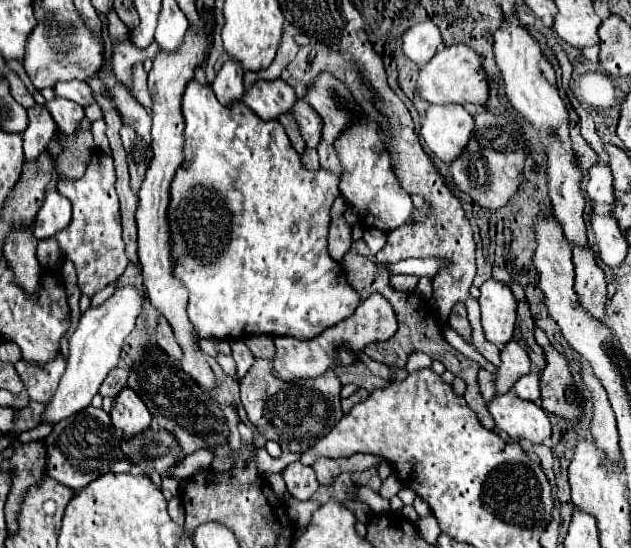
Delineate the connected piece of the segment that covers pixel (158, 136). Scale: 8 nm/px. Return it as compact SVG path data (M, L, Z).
M188 31L184 37L184 45L176 53L166 53L160 49L152 71L148 73L148 87L152 95L152 151L154 157L150 161L150 167L146 171L146 177L142 181L140 193L138 193L138 211L136 211L136 223L138 223L138 259L142 265L142 279L144 289L150 299L150 303L170 321L176 341L184 351L182 357L182 369L196 379L196 383L204 391L216 389L216 377L206 361L206 355L198 351L198 343L192 335L192 325L186 315L186 303L188 303L188 291L184 285L180 285L172 275L172 263L170 263L170 243L168 243L168 221L166 221L166 209L170 201L170 181L176 173L176 169L184 161L184 121L180 115L180 101L186 83L194 77L194 67L204 61L204 55L208 53L208 39L206 35Z

